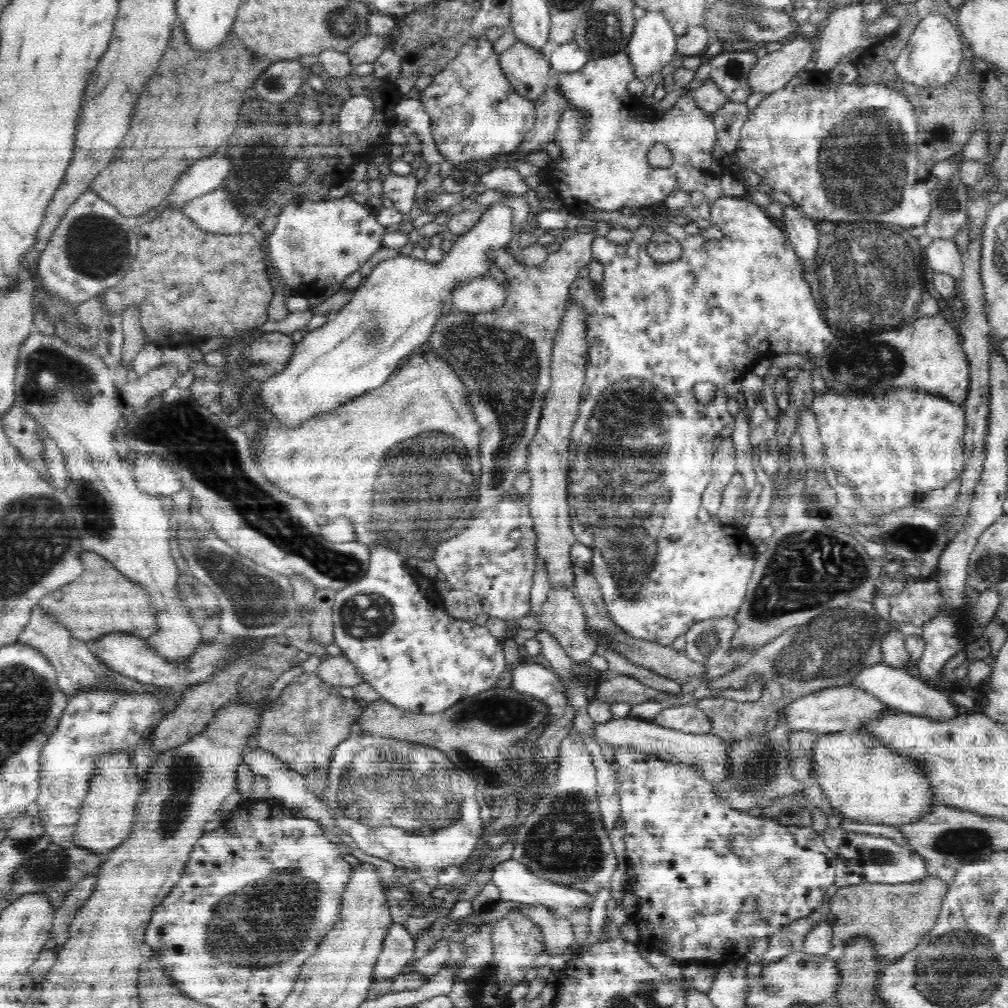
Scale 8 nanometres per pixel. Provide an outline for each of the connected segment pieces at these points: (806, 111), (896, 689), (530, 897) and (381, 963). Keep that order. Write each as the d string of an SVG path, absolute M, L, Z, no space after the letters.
M815 70L799 73L782 90L766 96L754 110L750 111L748 120L741 128L739 144L733 159L738 169L753 170L762 176L764 182L767 182L771 188L788 194L793 202L798 204L802 213L810 219L832 223L870 221L911 229L918 225L924 225L932 213L931 191L926 187L925 181L921 181L917 175L919 167L917 138L919 134L921 131L918 122L916 122L914 108L910 106L908 98L902 96L900 92L894 92L882 84L837 84L828 78L827 72Z
M874 664L870 668L864 668L856 673L856 676L846 684L854 688L862 688L868 694L884 702L892 710L898 710L902 713L924 716L932 720L954 720L964 711L960 707L954 706L949 694L940 692L932 688L928 683L918 678L911 670L904 668L894 668L884 664Z
M508 859L498 864L492 872L492 879L500 892L500 900L516 901L529 905L544 905L552 908L560 916L570 916L572 912L578 912L582 908L591 910L593 898L588 893L576 888L553 883L552 881L537 877L530 869L517 860Z
M392 923L372 974L374 982L401 974L404 966L413 960L415 940L412 932L400 923Z

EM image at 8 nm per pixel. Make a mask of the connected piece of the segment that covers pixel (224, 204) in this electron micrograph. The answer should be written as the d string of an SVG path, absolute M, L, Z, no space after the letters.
M218 187L189 200L181 210L204 232L221 235L242 233L248 226L247 214L241 212L234 201L226 198L228 194L224 188Z

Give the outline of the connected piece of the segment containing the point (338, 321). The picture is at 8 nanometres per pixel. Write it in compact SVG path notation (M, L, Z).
M495 202L489 205L482 219L470 231L458 235L452 250L443 252L440 262L430 263L426 259L414 259L399 254L378 263L355 289L347 304L336 313L327 313L327 322L322 326L304 333L303 339L295 345L286 368L262 381L258 396L262 399L263 407L273 414L272 420L284 427L297 427L321 412L331 411L376 386L382 386L414 354L425 349L436 321L442 314L444 299L451 298L451 292L460 283L490 276L489 270L496 264L493 264L494 258L488 257L488 250L509 250L511 238L512 211L505 204Z

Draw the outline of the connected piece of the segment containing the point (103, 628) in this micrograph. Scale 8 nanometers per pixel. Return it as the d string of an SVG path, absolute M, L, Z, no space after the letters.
M84 551L80 558L84 569L78 579L40 600L38 605L45 614L60 622L72 638L84 642L120 632L144 638L154 635L157 632L157 616L145 588L128 580L108 560L94 552Z

